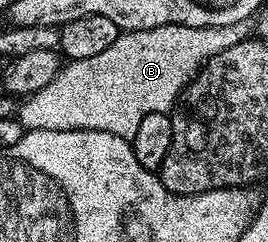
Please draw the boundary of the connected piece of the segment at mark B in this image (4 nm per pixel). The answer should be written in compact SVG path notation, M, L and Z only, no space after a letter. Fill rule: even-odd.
M247 20L223 27L185 27L169 23L156 29L123 31L102 53L67 62L59 70L58 78L21 102L16 118L26 131L103 131L121 139L133 140L136 128L140 126L140 121L144 121L144 117L148 117L148 113L173 112L178 94L202 70L205 63L216 53L242 42L251 31L251 24Z

